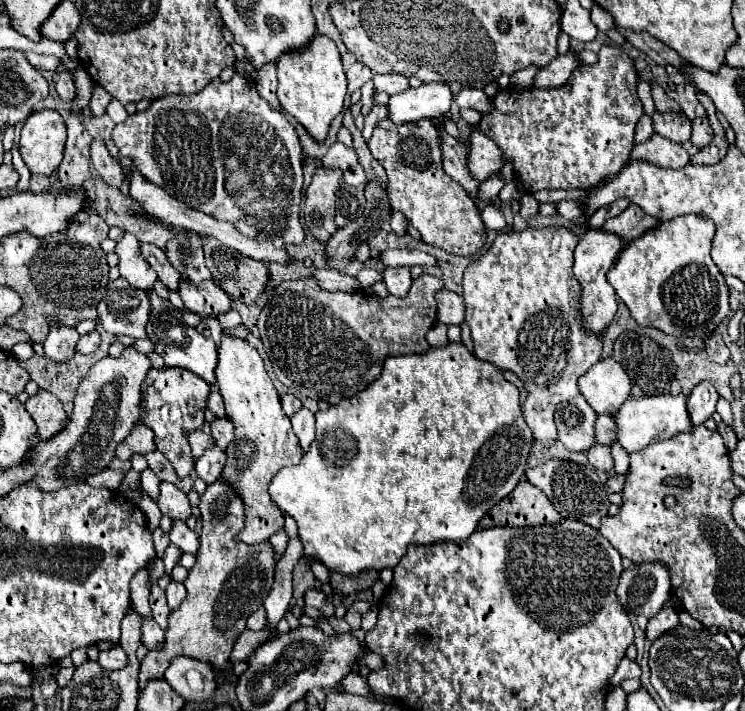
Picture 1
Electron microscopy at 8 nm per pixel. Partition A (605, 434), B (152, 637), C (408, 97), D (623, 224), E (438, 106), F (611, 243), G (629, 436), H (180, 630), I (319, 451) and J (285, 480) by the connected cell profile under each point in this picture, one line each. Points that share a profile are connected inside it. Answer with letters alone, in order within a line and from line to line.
A
B
C E
D
F
G
H
I J

